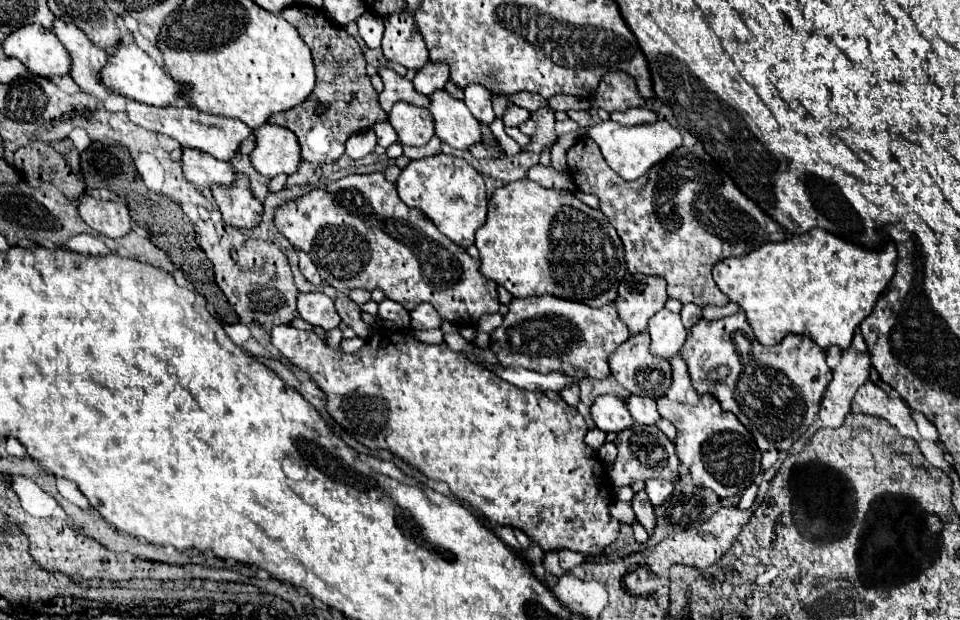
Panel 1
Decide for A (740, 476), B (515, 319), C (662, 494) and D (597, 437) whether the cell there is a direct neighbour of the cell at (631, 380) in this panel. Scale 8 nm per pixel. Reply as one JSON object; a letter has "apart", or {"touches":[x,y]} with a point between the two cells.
{"A":{"touches":[670,380]},"B":{"touches":[613,352]},"C":"apart","D":"apart"}

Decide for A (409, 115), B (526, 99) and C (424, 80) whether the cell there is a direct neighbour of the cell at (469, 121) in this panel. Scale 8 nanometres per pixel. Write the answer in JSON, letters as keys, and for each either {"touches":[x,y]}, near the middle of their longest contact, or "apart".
{"A":{"touches":[431,119]},"B":"apart","C":{"touches":[434,91]}}

